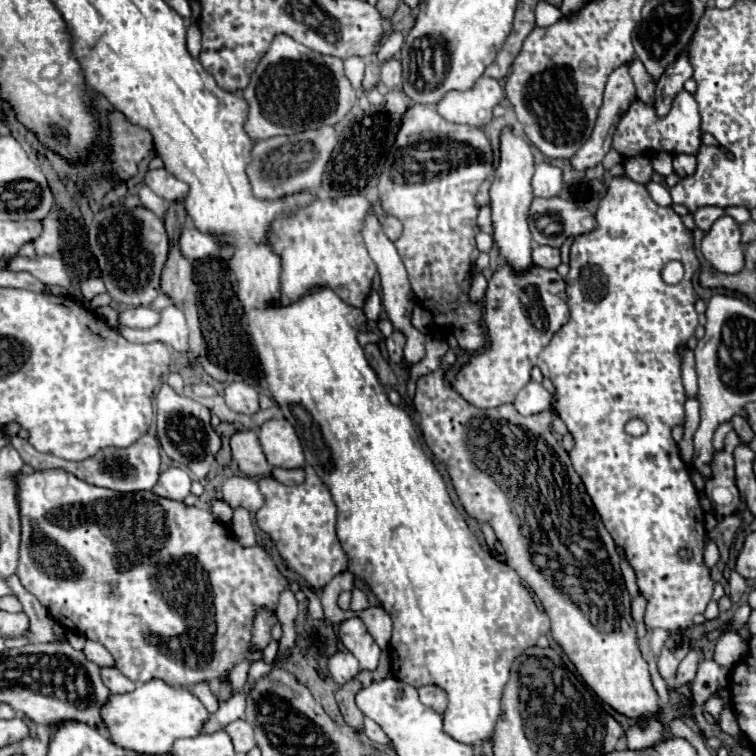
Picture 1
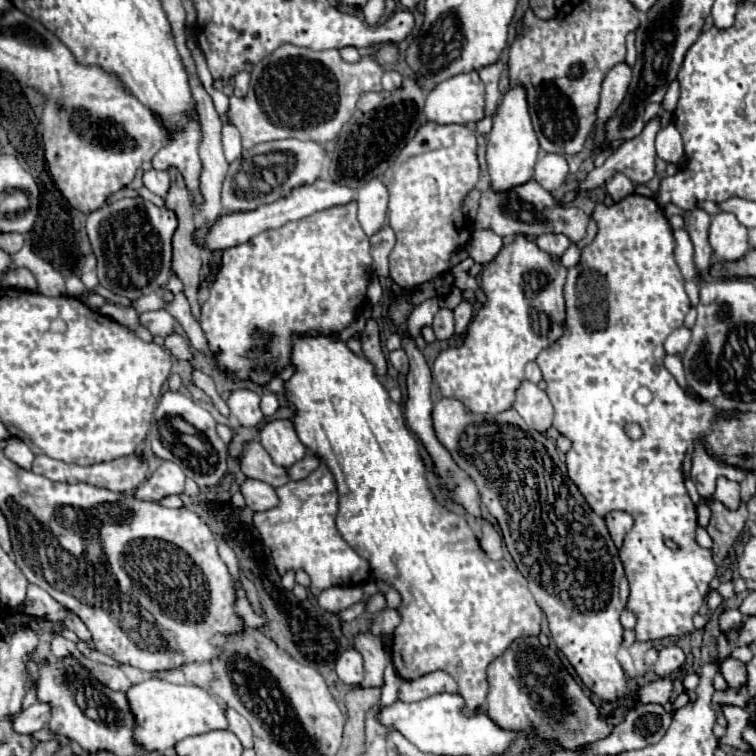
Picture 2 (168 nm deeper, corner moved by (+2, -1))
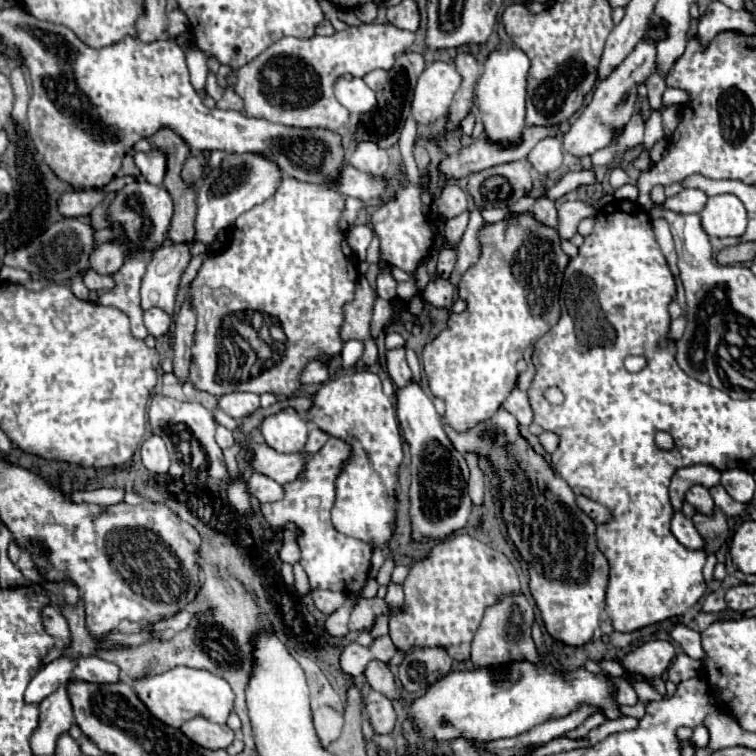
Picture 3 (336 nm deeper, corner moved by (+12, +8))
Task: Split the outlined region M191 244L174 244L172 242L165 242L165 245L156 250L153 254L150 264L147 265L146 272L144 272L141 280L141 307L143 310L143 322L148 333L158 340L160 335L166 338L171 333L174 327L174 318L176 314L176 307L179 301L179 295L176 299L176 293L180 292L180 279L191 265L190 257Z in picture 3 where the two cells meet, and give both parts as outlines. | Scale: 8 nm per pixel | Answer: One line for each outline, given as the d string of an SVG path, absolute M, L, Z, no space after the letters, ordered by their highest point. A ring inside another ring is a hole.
M165 242L165 245L156 250L150 264L147 265L141 280L141 307L148 310L159 307L171 318L175 318L176 307L180 292L180 279L191 265L191 244L174 244Z
M159 307L143 310L143 322L148 333L158 340L161 339L160 335L164 335L163 338L166 338L174 327L174 319Z

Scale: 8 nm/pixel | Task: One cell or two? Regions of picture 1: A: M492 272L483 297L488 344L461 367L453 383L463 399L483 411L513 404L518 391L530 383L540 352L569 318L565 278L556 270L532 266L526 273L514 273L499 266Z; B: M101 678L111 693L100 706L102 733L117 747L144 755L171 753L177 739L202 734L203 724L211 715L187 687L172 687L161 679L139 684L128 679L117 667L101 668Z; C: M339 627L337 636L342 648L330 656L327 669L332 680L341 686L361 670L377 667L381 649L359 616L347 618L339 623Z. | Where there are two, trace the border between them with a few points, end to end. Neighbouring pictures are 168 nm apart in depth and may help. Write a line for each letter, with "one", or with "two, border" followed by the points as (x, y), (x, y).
A: one
B: two, border (138, 683), (132, 690), (111, 694)
C: two, border (341, 648), (346, 649), (355, 658), (361, 669)

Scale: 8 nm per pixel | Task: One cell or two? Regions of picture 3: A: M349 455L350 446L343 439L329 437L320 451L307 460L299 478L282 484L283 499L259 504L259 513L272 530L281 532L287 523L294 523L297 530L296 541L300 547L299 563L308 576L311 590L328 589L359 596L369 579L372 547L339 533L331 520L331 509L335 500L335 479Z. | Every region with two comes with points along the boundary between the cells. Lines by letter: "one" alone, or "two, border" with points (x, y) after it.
A: one

